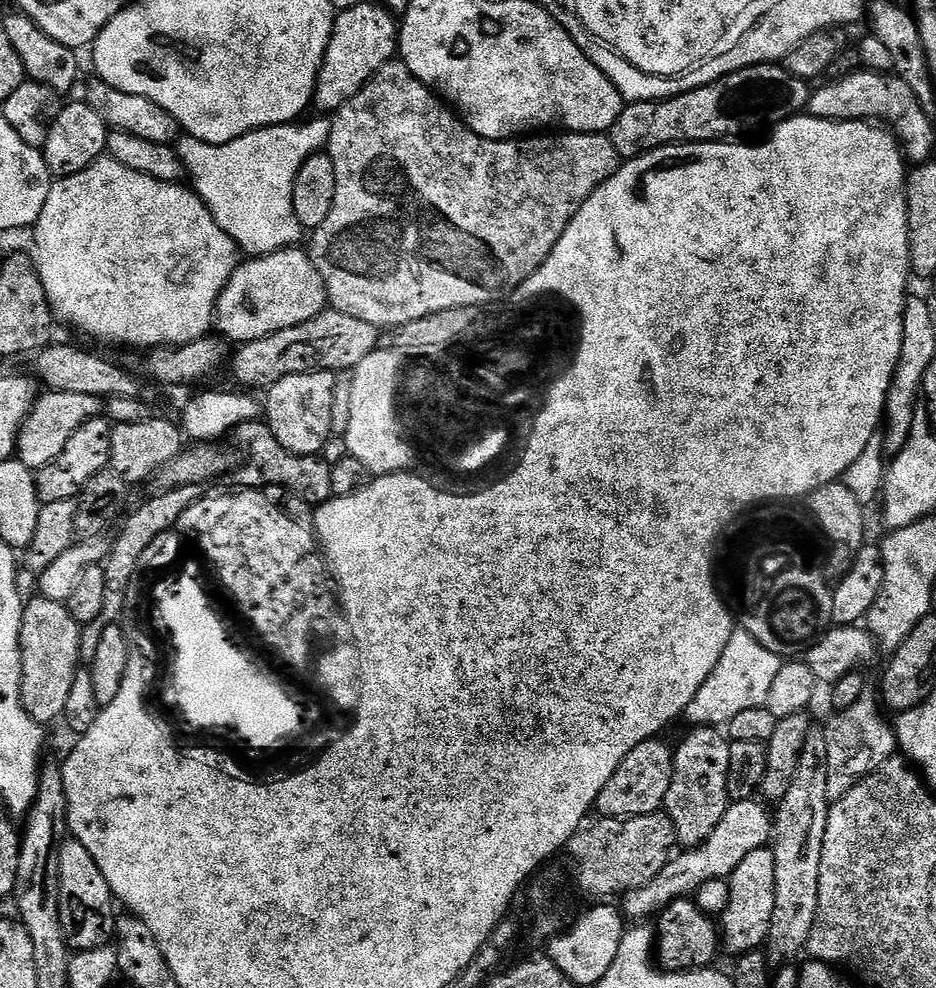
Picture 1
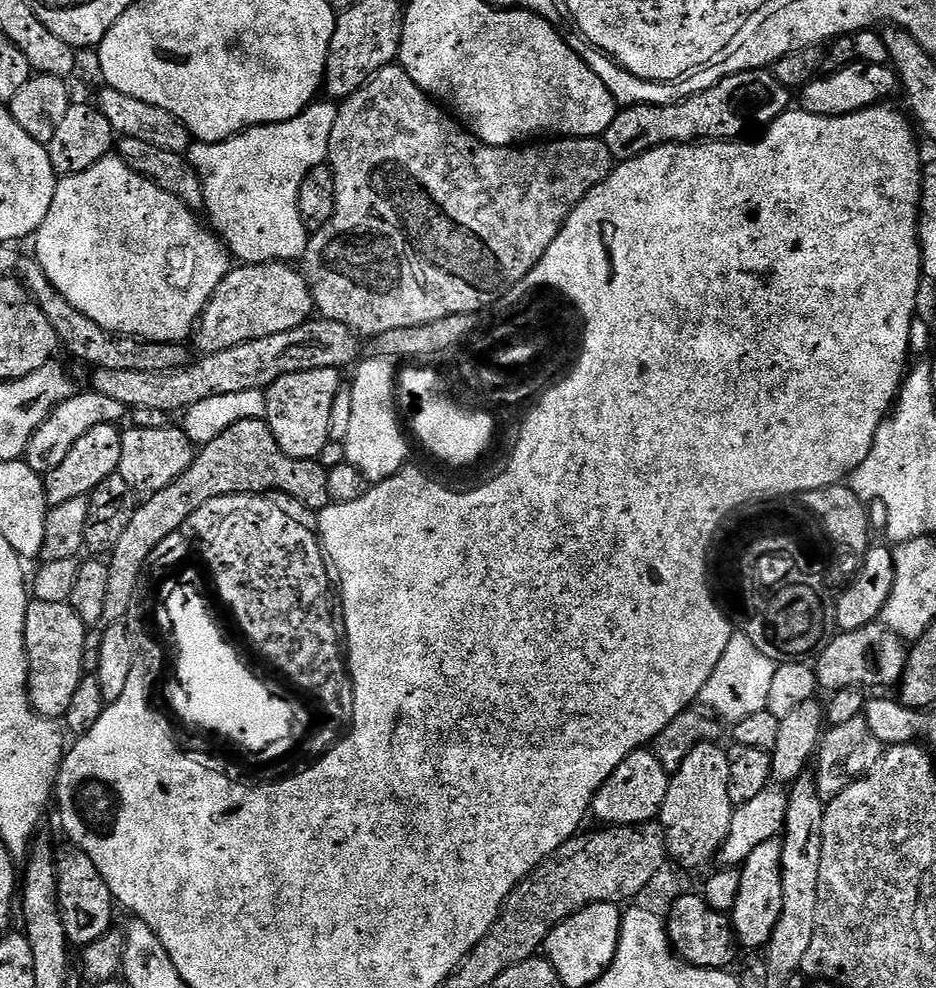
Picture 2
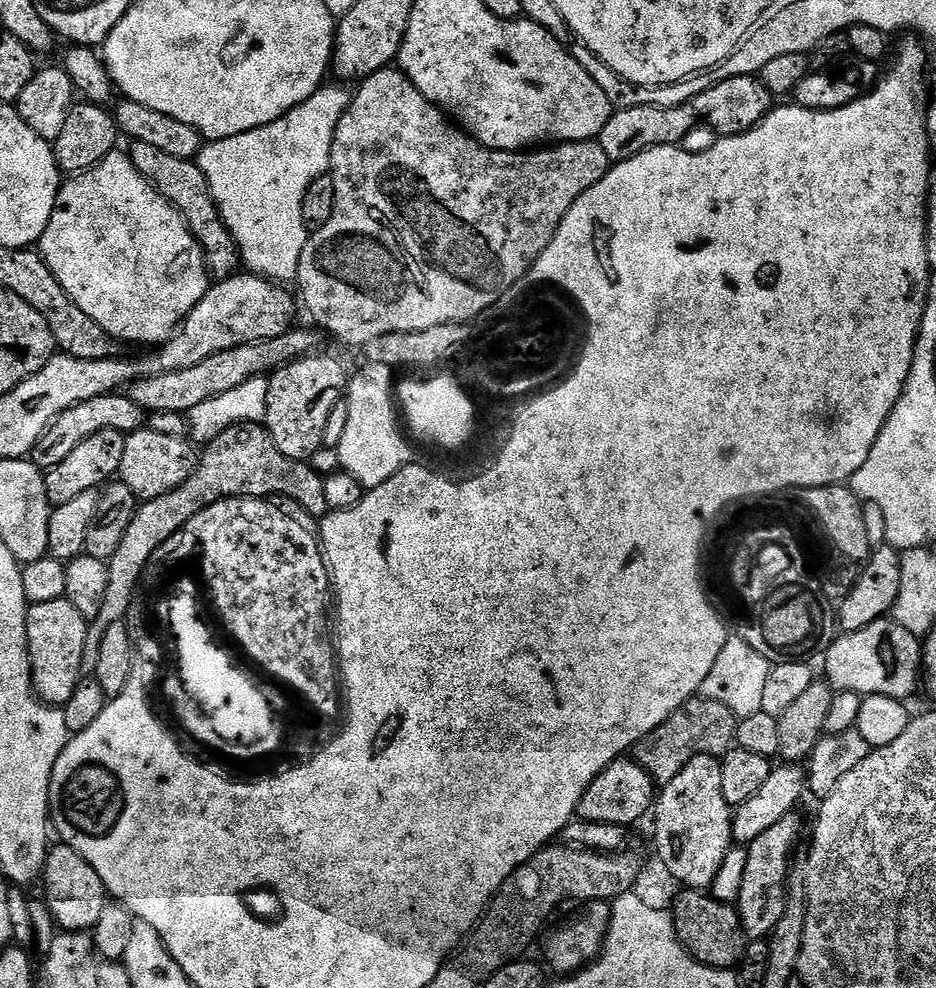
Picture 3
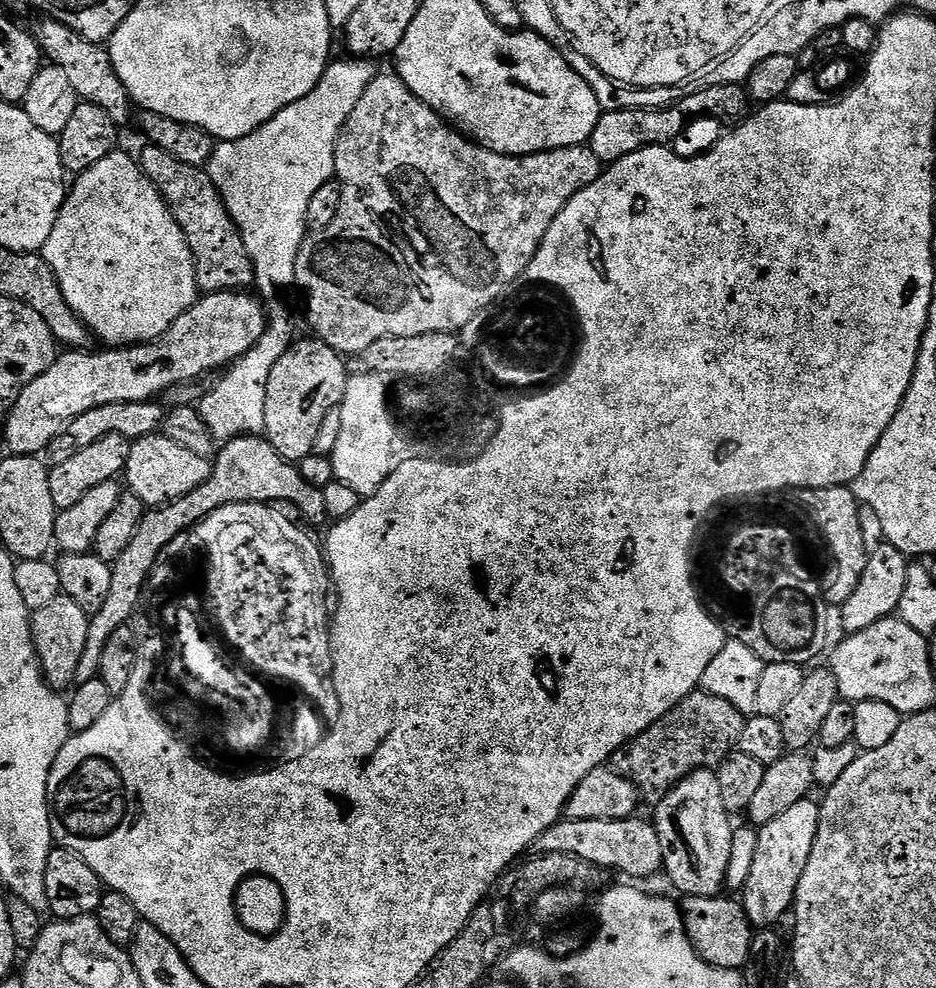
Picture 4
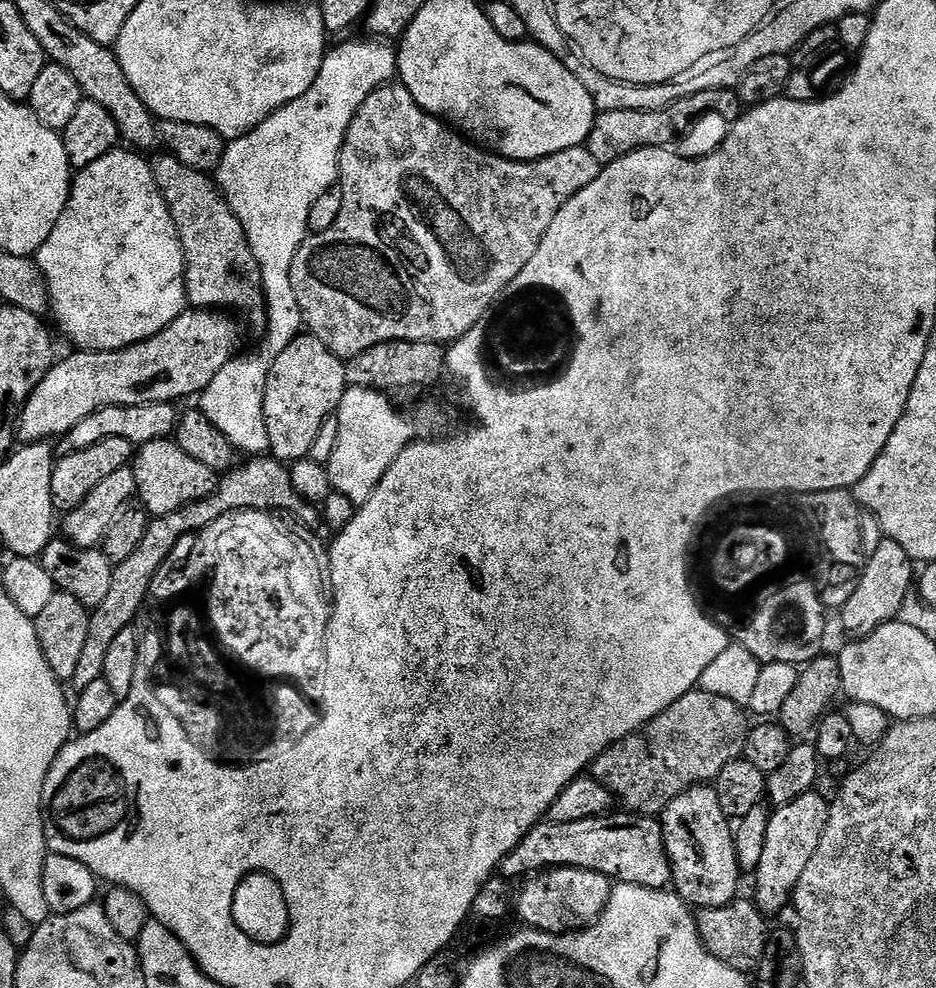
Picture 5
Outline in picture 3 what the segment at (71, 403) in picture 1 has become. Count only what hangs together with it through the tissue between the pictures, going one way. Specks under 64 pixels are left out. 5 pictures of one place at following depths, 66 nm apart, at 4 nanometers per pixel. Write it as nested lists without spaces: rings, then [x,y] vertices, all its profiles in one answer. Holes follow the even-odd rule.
[[[109,394],[90,398],[86,402],[78,402],[70,410],[66,410],[47,430],[38,438],[34,446],[30,460],[37,468],[47,470],[58,466],[76,449],[81,442],[86,442],[93,434],[102,430],[118,430],[125,434],[137,432],[139,428],[145,427],[146,413],[128,397],[127,394]]]

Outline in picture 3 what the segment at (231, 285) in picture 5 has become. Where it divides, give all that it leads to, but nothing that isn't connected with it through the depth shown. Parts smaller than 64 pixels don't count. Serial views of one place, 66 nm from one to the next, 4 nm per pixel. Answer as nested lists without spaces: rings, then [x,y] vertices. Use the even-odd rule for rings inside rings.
[[[135,142],[131,147],[130,155],[134,166],[180,211],[186,226],[199,242],[200,249],[204,251],[204,265],[208,268],[209,277],[219,282],[237,275],[242,264],[240,250],[230,230],[226,230],[218,214],[218,206],[210,194],[210,182],[206,182],[206,174],[202,174],[195,160],[173,158],[171,154],[158,150],[158,146],[150,146],[150,142]]]

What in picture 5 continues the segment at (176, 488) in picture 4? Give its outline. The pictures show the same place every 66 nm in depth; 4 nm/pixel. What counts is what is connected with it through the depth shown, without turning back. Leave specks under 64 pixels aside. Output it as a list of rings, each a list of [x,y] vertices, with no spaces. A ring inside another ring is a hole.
[[[175,439],[155,440],[139,445],[135,449],[134,459],[130,465],[134,478],[136,479],[136,496],[139,503],[147,510],[149,517],[165,516],[174,510],[178,510],[182,505],[190,502],[198,502],[216,491],[218,483],[217,473],[210,470],[210,466],[202,466],[202,462],[190,458],[186,450],[182,450]]]

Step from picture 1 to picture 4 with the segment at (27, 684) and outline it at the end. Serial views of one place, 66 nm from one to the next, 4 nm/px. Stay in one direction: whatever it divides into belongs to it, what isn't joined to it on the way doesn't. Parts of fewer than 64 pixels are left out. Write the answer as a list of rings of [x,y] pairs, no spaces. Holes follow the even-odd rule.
[[[63,594],[56,596],[54,602],[35,609],[31,613],[32,645],[36,648],[36,662],[44,673],[44,681],[57,690],[68,690],[76,684],[78,662],[86,650],[89,613],[74,602],[74,598]]]

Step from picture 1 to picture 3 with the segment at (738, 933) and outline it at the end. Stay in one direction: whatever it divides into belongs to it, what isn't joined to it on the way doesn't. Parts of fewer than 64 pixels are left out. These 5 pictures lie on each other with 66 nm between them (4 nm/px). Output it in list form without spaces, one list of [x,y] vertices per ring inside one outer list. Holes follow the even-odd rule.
[[[792,814],[784,816],[782,822],[770,826],[770,830],[765,830],[759,838],[754,838],[752,844],[747,845],[746,870],[735,907],[739,911],[744,934],[749,941],[771,937],[774,926],[778,926],[778,918],[782,918],[784,909],[788,907],[788,855],[800,836],[800,824],[796,818]]]

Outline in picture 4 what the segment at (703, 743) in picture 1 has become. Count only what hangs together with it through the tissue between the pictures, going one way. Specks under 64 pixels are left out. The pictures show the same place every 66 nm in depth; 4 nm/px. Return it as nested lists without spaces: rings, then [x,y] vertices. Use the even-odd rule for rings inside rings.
[[[703,768],[691,772],[655,805],[656,833],[662,847],[667,881],[682,896],[717,896],[725,887],[734,824],[722,803],[717,774]]]

